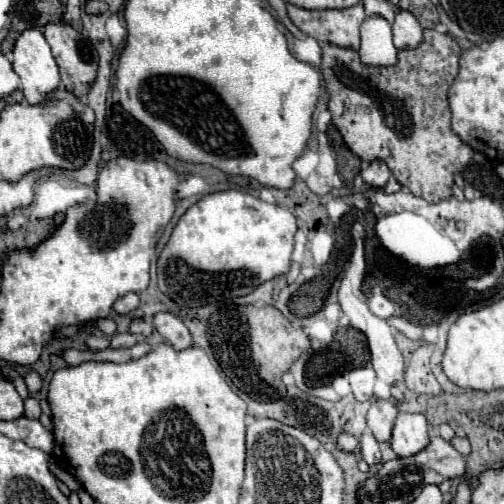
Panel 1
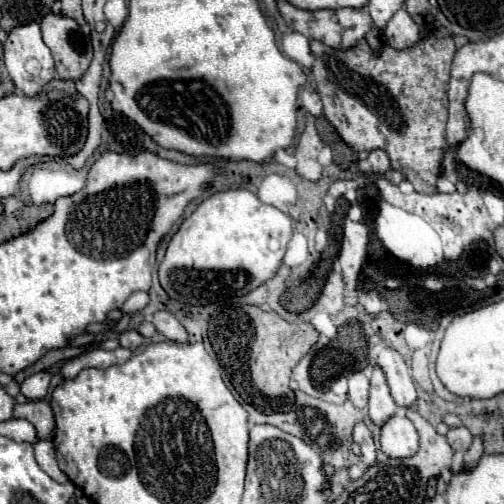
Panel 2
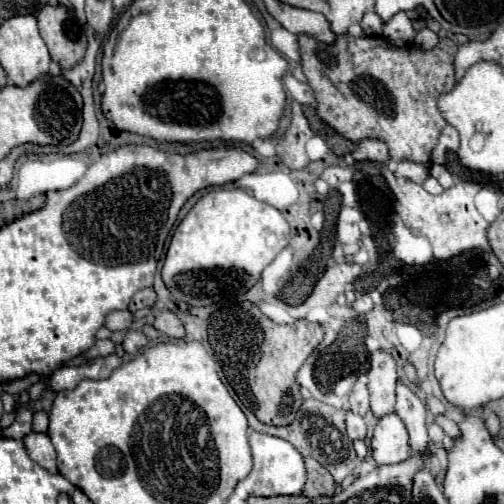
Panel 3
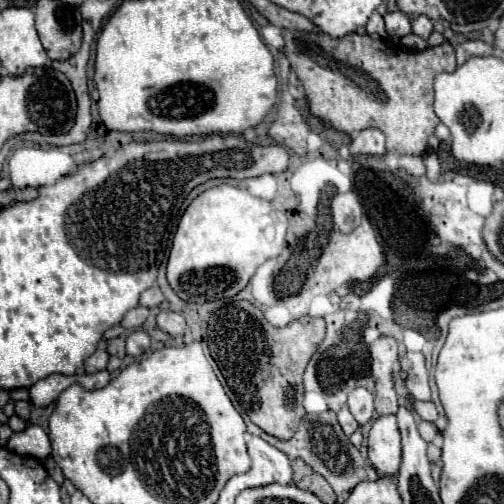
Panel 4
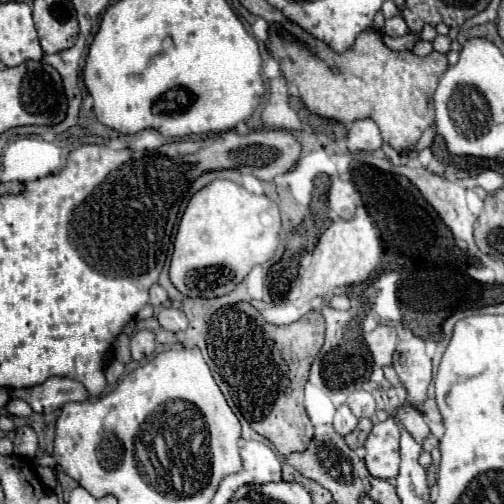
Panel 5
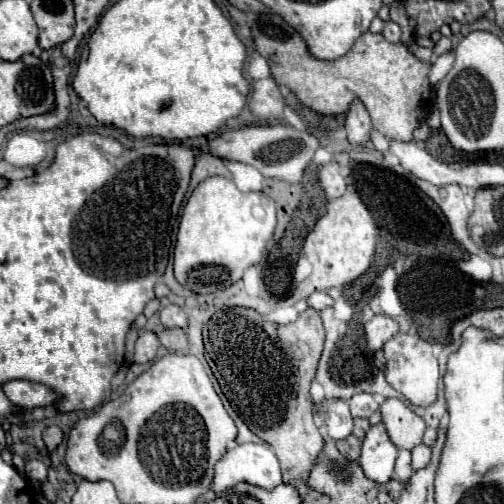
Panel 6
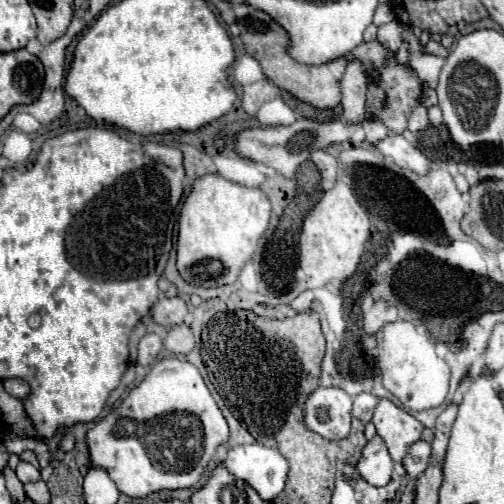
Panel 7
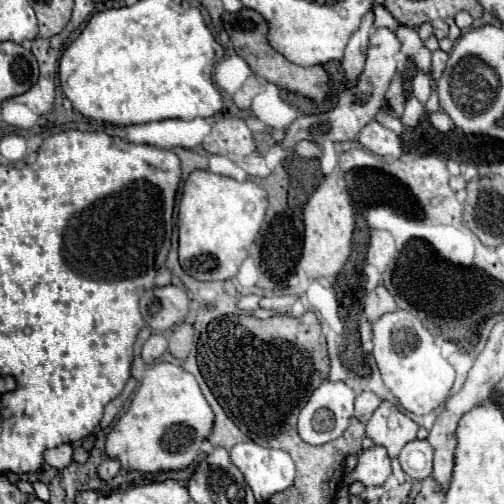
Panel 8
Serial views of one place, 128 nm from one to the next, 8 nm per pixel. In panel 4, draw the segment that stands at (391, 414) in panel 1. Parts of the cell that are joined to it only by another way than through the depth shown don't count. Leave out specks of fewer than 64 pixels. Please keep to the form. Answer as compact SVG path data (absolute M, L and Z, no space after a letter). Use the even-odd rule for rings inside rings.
M382 336L370 346L372 376L374 376L374 408L380 416L396 414L396 390L394 390L394 366L398 362L398 346L394 338Z

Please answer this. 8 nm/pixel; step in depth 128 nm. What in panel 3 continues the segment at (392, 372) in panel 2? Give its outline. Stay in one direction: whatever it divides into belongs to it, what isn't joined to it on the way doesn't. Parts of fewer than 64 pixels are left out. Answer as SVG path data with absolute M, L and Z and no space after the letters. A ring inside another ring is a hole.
M398 378L396 384L396 414L404 420L408 434L410 434L410 446L414 452L422 452L428 446L428 434L426 434L426 404L416 394L414 388L402 382Z

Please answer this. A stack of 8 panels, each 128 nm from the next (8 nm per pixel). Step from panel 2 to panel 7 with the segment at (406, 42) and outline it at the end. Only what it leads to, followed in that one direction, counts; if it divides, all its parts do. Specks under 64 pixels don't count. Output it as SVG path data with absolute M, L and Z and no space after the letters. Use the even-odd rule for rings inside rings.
M388 22L384 26L378 28L378 40L390 48L390 50L398 50L402 44L402 24L400 22Z

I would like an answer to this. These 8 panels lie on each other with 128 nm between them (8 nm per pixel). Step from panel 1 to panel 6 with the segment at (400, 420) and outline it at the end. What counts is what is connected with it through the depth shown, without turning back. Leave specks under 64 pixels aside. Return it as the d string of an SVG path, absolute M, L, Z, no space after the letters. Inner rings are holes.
M376 424L366 432L358 462L370 480L386 484L392 478L396 456L398 448L392 444L384 424Z

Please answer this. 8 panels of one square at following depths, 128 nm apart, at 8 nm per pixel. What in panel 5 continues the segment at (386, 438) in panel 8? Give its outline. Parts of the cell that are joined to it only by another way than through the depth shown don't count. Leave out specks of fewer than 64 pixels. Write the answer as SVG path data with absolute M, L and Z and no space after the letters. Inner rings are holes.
M402 406L396 414L394 414L394 418L396 420L400 420L404 426L406 426L406 430L418 440L418 442L424 442L424 438L428 436L428 424L426 424L426 420L424 420L424 416L422 416L422 412L420 410L416 410L416 408L412 408L412 406Z

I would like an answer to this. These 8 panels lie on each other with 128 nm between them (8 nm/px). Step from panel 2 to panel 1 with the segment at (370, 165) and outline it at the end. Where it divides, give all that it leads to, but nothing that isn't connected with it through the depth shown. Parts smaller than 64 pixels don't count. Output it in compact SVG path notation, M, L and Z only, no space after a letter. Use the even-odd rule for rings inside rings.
M374 160L370 164L366 164L360 172L360 176L364 178L364 182L372 188L384 188L388 178L390 178L390 170L382 160Z

